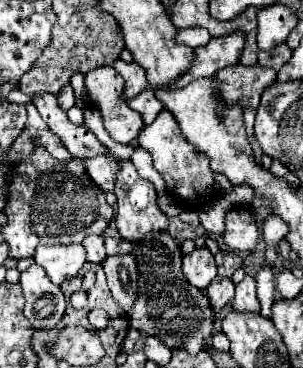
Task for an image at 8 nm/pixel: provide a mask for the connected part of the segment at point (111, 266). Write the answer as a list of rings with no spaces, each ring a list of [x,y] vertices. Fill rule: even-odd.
[[[119,253],[119,255],[109,255],[101,263],[103,271],[107,275],[109,289],[113,297],[119,301],[119,305],[127,311],[137,293],[137,263],[131,253]]]

